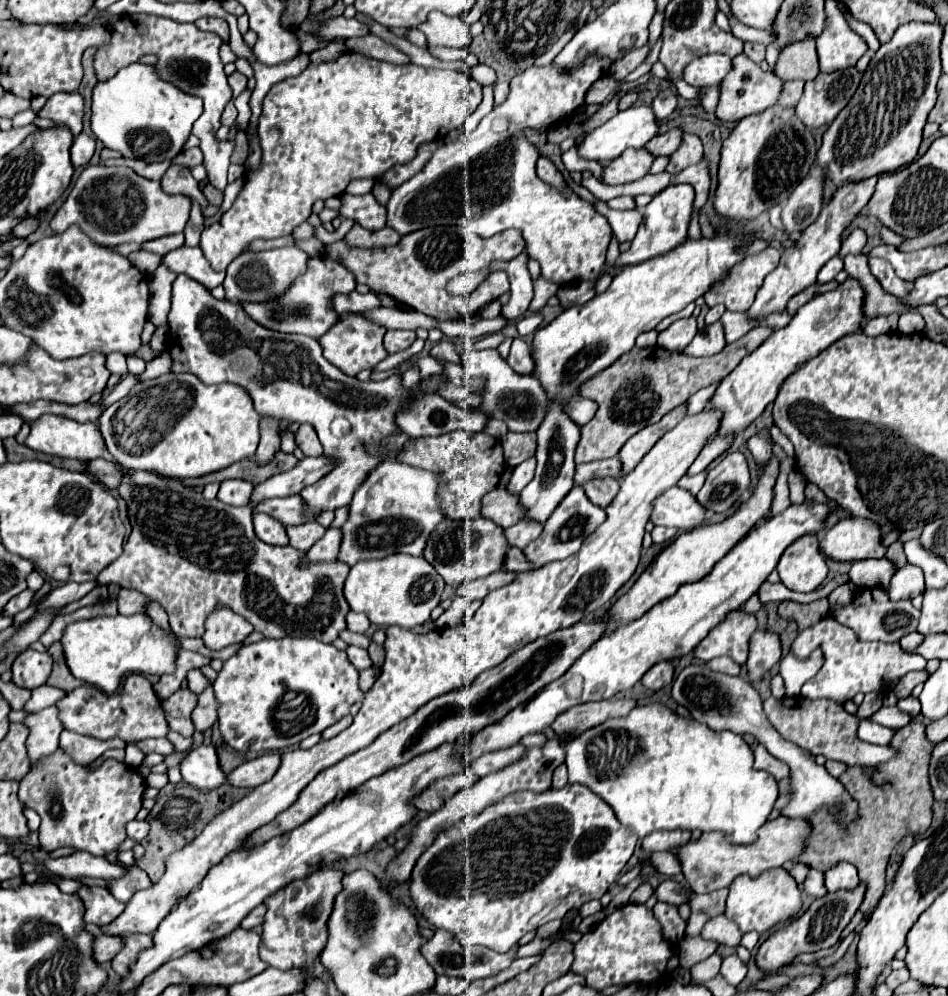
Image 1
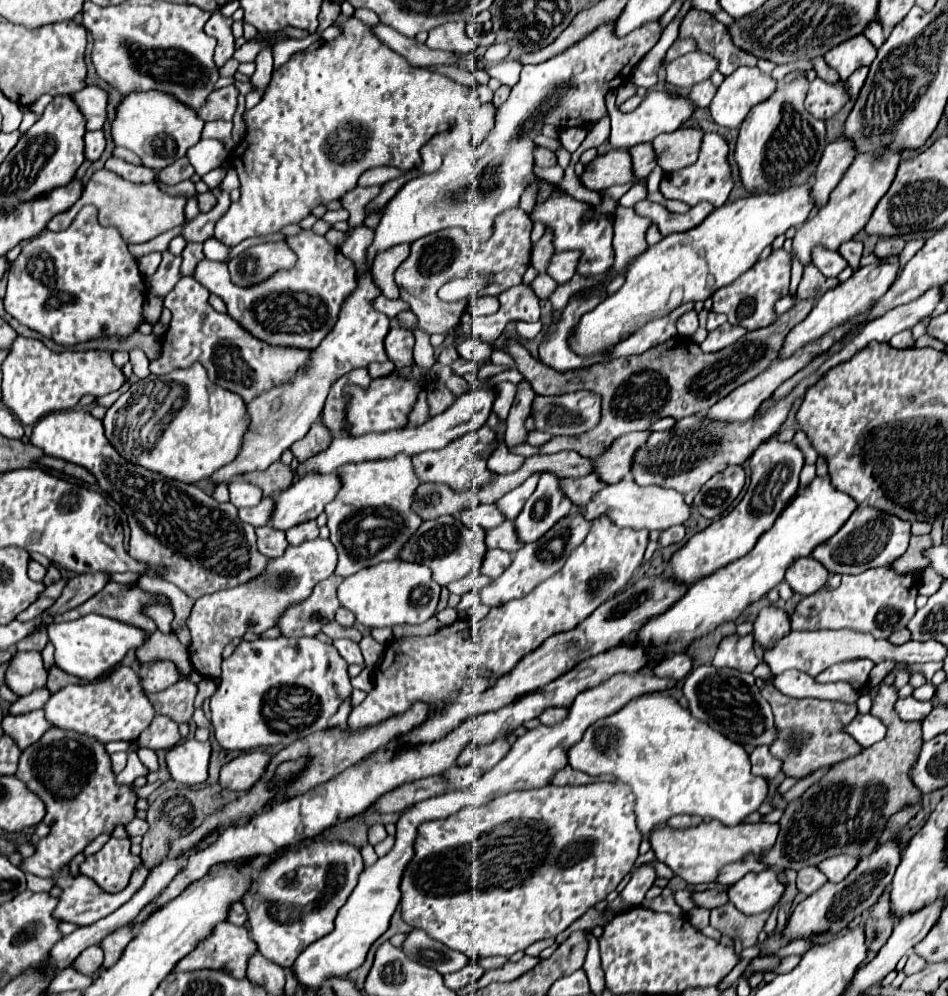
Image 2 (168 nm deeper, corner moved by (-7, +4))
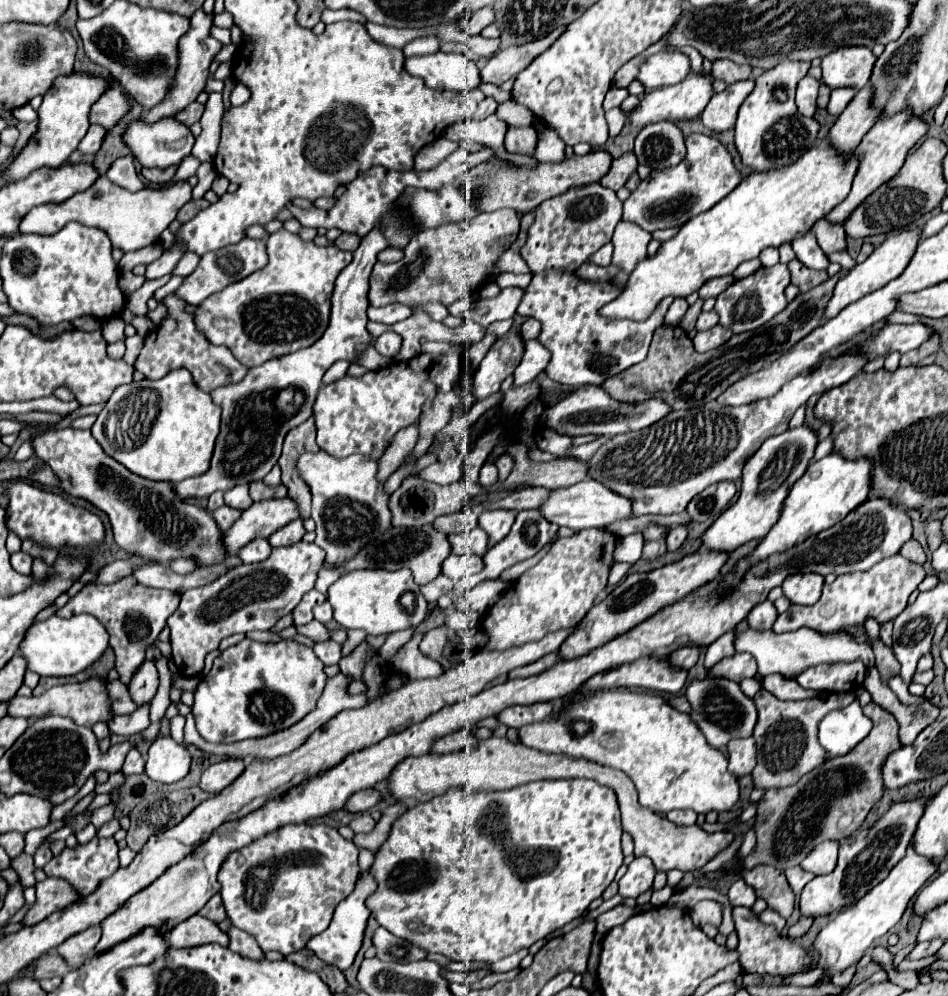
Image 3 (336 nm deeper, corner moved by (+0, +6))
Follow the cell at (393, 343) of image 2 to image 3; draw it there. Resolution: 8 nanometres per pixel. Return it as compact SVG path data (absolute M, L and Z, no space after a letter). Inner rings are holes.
M384 332L374 340L374 348L386 358L394 358L400 352L400 346L402 346L402 338L396 332Z

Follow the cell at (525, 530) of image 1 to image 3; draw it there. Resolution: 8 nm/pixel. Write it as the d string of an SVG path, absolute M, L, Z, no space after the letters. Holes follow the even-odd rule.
M474 528L470 532L462 532L456 536L448 536L450 552L452 554L484 554L484 548L488 546L488 536L484 536L482 528Z

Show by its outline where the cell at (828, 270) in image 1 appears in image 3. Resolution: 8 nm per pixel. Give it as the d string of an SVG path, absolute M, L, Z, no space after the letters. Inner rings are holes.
M808 232L808 236L802 236L800 240L796 240L796 244L792 244L794 252L796 252L796 258L806 264L808 268L814 268L814 270L826 270L828 268L828 258L826 254L820 250L818 242L816 242L816 236L812 232Z

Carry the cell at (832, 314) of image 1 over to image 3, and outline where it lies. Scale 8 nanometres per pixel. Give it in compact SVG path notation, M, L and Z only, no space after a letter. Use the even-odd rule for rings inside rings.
M922 228L906 230L906 232L900 232L900 234L896 234L896 236L888 236L878 248L874 248L874 252L872 252L862 264L854 266L846 276L840 278L840 282L838 282L836 288L834 288L832 300L828 302L824 320L834 318L842 308L846 308L848 304L852 304L854 300L860 300L862 296L866 296L866 294L870 294L870 292L882 288L882 286L886 286L890 280L898 278L898 276L906 270L908 262L912 260L914 250L916 250L916 246L918 246L918 242L920 242L920 236L922 236Z

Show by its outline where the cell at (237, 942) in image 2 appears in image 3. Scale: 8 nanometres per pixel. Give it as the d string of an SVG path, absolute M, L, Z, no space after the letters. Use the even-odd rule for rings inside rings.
M200 914L184 920L184 924L178 924L172 930L172 936L168 936L168 940L170 940L170 946L174 948L190 948L190 946L210 944L210 942L228 946L228 934L222 932L218 924L214 924L212 920Z

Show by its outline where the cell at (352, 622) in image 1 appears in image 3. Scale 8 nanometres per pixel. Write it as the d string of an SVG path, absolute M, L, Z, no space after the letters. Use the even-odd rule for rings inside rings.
M324 600L324 602L322 602L320 606L316 606L312 612L314 612L314 618L320 620L322 624L328 624L328 622L332 620L332 606L330 606L328 600Z

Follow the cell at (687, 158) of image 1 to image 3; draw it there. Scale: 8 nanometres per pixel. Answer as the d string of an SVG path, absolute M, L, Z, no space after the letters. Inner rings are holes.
M672 122L644 126L636 136L634 154L640 164L648 164L652 170L676 166L686 156L684 136Z

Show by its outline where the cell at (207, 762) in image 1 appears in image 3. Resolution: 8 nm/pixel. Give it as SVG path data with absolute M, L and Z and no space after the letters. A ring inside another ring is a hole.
M164 736L152 742L146 756L144 774L154 782L172 784L188 774L190 762L192 758L184 744L178 744L170 736Z

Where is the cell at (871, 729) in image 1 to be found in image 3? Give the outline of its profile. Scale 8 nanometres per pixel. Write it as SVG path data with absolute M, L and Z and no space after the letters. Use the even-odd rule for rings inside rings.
M858 700L842 710L828 712L818 724L818 742L826 750L826 758L844 756L850 752L872 728L870 718L862 714Z

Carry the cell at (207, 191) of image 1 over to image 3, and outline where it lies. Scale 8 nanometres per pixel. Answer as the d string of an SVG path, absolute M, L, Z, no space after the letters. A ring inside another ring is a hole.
M190 200L188 204L184 204L182 208L180 208L180 212L178 212L178 222L188 222L188 220L192 220L200 210L204 210L204 208L208 208L210 206L210 202L208 200Z

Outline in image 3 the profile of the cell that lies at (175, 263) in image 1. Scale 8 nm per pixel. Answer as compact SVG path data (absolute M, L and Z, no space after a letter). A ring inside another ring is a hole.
M278 230L266 240L266 252L270 254L268 264L256 270L248 278L234 282L214 296L208 296L194 312L196 330L206 336L214 346L226 346L238 362L246 368L260 366L270 358L292 354L300 348L312 346L322 338L330 320L330 296L338 274L352 262L352 254L338 250L336 246L316 246L312 242L300 240L288 230Z

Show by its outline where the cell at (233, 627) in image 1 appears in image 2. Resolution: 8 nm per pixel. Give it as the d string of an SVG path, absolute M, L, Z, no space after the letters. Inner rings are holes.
M315 538L299 546L289 546L281 558L269 562L267 570L257 580L199 598L191 610L191 616L187 618L187 628L193 636L189 646L193 668L207 678L219 676L223 662L221 652L233 638L241 638L245 632L261 634L275 626L279 614L291 606L291 602L301 602L307 598L317 582L335 572L335 566L337 550L333 542L329 538Z

